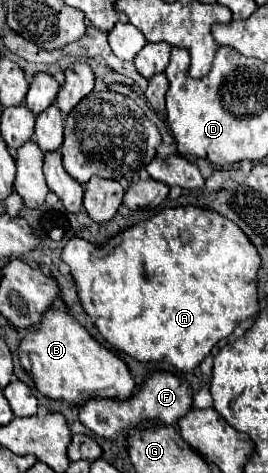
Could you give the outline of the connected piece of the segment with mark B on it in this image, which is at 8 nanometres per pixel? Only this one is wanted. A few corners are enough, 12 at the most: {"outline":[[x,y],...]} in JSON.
{"outline":[[49,307],[17,355],[39,393],[127,399],[123,359]]}

